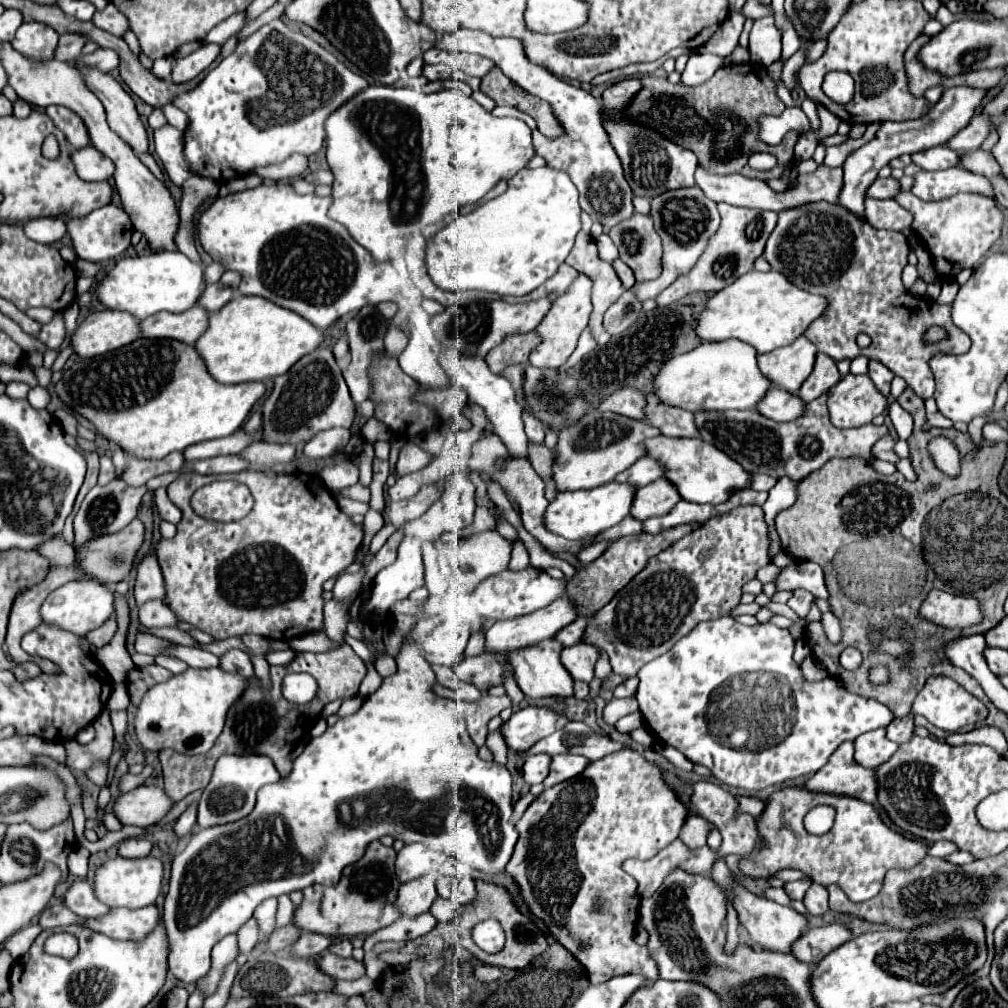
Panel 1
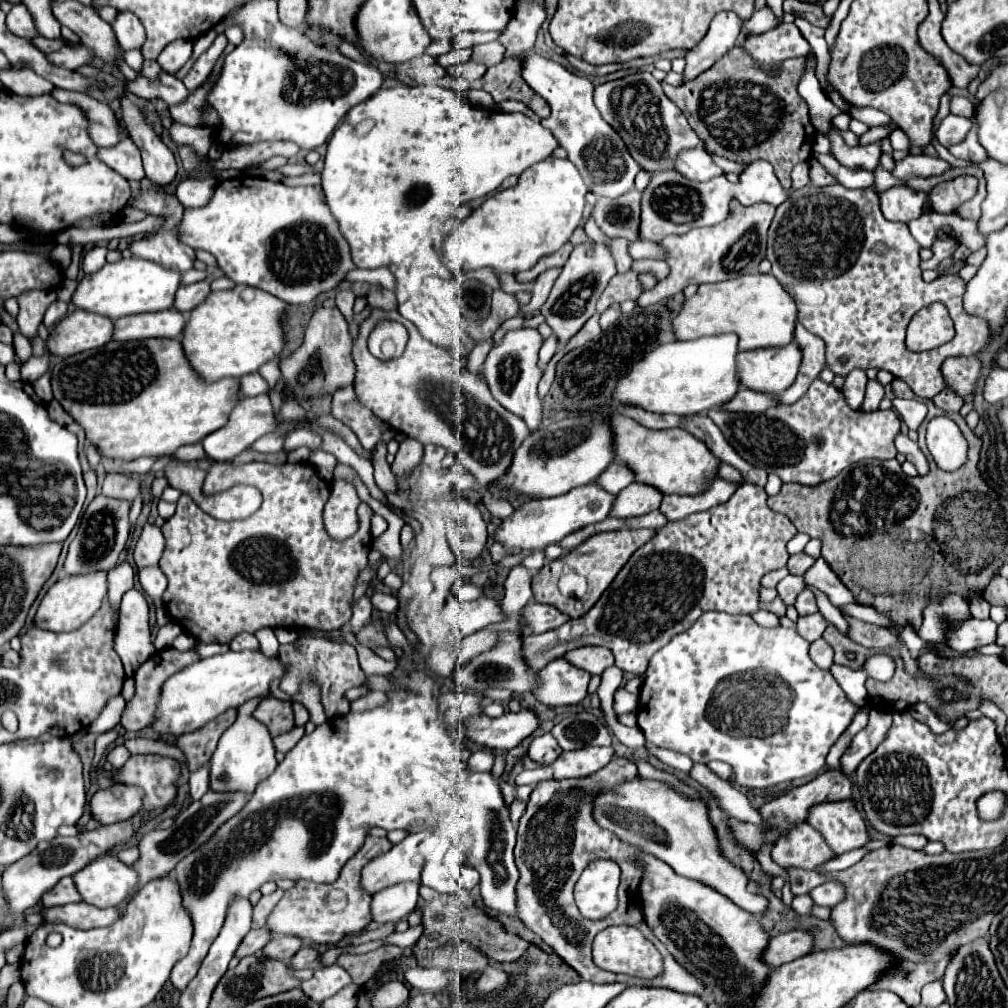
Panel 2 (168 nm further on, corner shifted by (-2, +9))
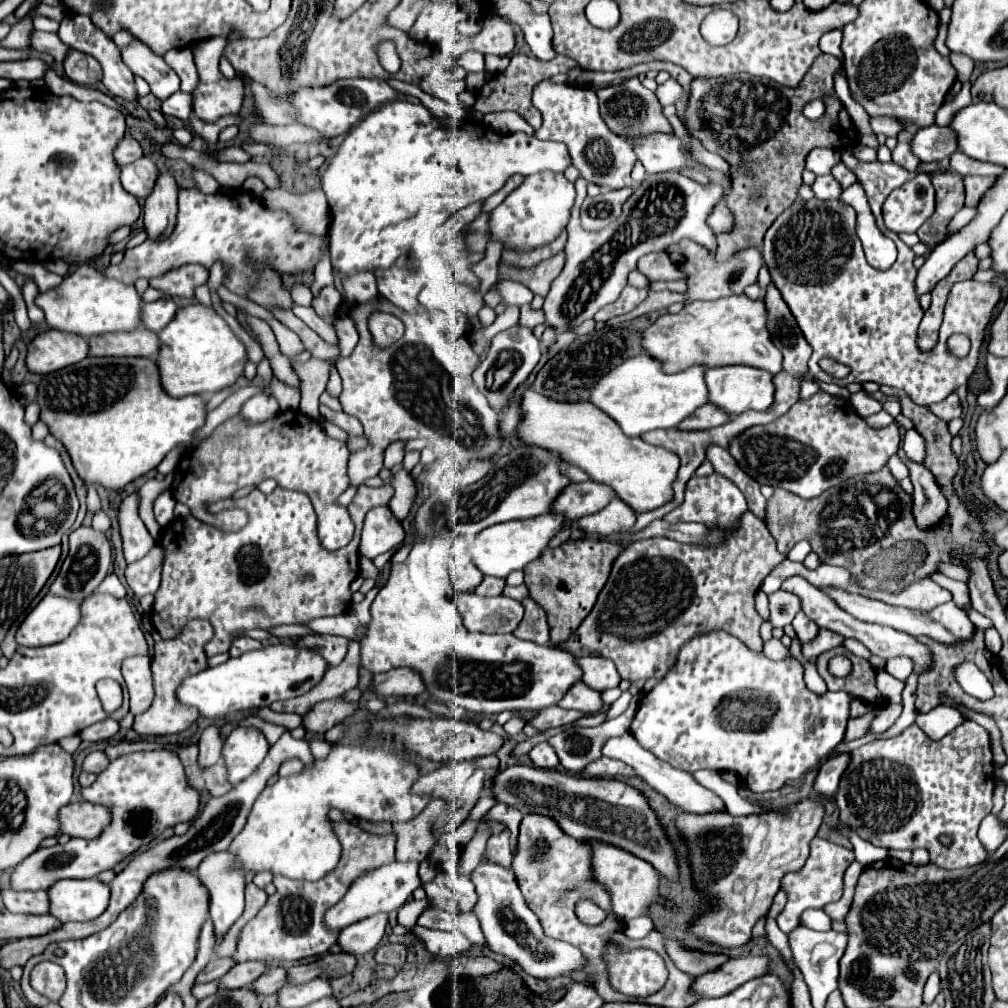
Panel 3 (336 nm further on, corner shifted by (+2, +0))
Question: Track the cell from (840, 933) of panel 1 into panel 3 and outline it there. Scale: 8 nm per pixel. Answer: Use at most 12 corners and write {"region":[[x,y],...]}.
{"region":[[767,956],[731,958],[695,978],[701,998],[719,998],[769,974]]}

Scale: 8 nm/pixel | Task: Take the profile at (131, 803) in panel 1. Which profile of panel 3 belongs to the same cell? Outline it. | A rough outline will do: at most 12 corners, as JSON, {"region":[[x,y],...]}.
{"region":[[93,802],[61,810],[61,832],[97,838],[111,824],[111,810]]}

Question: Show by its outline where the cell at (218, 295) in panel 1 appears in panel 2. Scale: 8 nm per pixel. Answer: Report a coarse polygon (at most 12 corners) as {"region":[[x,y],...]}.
{"region":[[209,281],[183,285],[173,309],[189,313],[209,295]]}

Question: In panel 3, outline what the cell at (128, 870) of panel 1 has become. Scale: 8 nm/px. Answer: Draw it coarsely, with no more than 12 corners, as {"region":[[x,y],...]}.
{"region":[[99,878],[59,880],[49,914],[85,922],[103,914],[109,886]]}

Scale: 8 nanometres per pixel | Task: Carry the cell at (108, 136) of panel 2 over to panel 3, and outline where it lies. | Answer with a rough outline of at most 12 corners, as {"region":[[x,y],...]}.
{"region":[[121,138],[113,150],[119,166],[143,156],[135,138]]}

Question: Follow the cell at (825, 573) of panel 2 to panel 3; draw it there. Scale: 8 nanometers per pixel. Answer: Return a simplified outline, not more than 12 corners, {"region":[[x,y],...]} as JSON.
{"region":[[823,590],[845,612],[955,646],[975,624],[953,602],[931,612]]}

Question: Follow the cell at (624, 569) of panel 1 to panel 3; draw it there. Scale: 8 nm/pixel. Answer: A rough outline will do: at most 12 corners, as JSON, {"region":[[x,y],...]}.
{"region":[[567,540],[525,568],[561,644],[591,612],[625,546]]}

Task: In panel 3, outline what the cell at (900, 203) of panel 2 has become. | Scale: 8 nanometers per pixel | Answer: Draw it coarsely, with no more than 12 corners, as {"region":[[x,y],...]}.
{"region":[[929,174],[895,188],[883,218],[891,232],[917,232],[935,210]]}

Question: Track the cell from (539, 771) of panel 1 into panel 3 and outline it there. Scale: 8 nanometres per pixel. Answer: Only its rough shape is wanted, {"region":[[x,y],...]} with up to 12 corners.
{"region":[[543,742],[529,758],[537,768],[555,770],[559,766],[555,750]]}

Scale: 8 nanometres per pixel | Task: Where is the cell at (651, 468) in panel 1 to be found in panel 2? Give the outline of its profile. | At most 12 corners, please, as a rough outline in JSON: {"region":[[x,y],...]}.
{"region":[[611,463],[595,483],[617,495],[633,481],[633,473]]}

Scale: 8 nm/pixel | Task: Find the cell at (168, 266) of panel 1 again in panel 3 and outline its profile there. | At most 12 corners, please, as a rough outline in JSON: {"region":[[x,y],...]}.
{"region":[[83,262],[35,304],[83,338],[135,330],[135,284]]}

